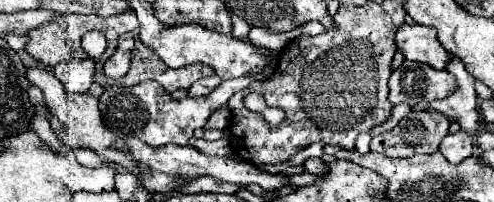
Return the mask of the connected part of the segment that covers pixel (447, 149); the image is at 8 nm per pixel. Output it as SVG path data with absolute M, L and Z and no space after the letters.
M466 131L446 135L444 141L440 143L440 153L450 163L460 163L460 161L464 161L466 157L470 157L474 153L474 137L468 135Z

